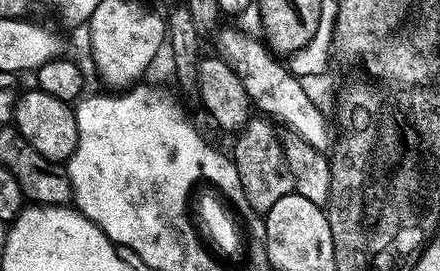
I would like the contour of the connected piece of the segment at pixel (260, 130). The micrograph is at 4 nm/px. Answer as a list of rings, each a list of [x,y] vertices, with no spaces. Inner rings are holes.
[[[252,117],[243,124],[237,135],[239,140],[235,143],[233,162],[239,170],[241,185],[252,212],[265,213],[273,205],[277,205],[281,197],[292,194],[295,189],[293,173],[283,152],[283,141],[280,132],[275,132],[274,126],[276,124],[270,118]]]

